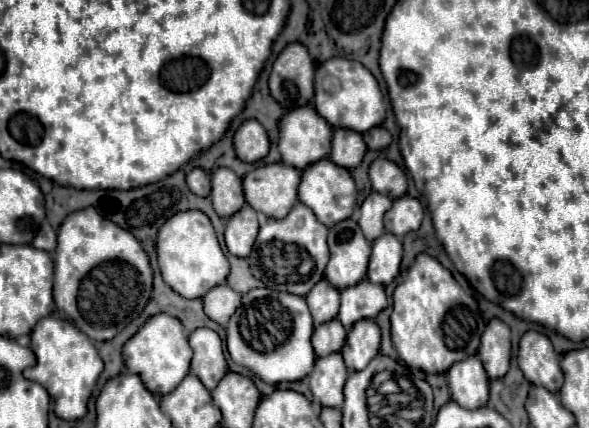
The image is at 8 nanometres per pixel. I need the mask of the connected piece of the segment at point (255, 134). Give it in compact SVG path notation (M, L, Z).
M248 120L234 134L234 148L240 160L258 162L270 150L270 140L260 122Z

